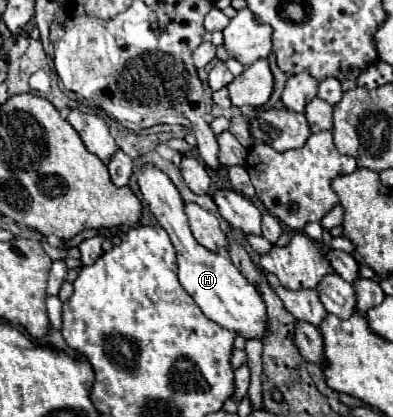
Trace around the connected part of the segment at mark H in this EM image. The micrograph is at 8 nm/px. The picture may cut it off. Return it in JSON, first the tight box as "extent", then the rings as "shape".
{"extent":[137,164,267,338],"shape":[[[143,164],[137,172],[137,184],[141,190],[143,200],[149,204],[151,212],[155,214],[157,222],[165,228],[169,234],[175,250],[177,250],[177,262],[179,262],[179,282],[181,286],[189,292],[189,296],[197,302],[197,306],[203,310],[203,314],[217,322],[223,328],[235,330],[237,334],[243,334],[245,338],[261,338],[265,332],[265,322],[267,322],[267,312],[261,296],[257,290],[241,276],[241,272],[233,266],[229,258],[223,258],[201,244],[193,238],[187,216],[183,212],[183,198],[171,178],[155,168],[153,164]]]}

